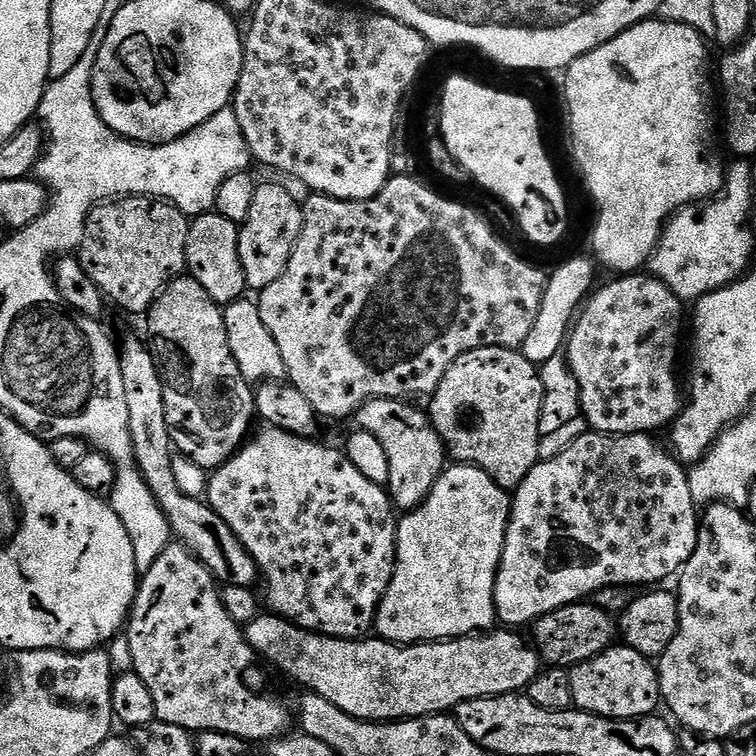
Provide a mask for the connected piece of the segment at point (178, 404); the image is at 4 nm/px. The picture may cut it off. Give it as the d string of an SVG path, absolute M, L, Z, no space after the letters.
M185 274L157 296L146 319L148 332L154 339L180 348L176 356L180 369L176 376L167 377L164 389L166 422L177 433L188 435L175 437L175 451L189 456L200 468L220 468L244 447L253 431L252 420L257 419L256 393L253 385L242 378L242 370L238 370L238 362L230 354L221 305L214 303L210 294Z

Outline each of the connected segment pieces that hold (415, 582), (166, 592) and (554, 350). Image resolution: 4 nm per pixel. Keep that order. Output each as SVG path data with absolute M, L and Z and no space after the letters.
M472 464L445 467L430 494L417 508L405 511L396 525L396 565L390 586L376 611L374 632L391 644L423 644L483 634L497 623L496 575L512 513L509 489L498 486Z
M169 542L166 550L154 558L154 566L141 575L126 625L126 636L127 632L128 656L132 659L130 668L142 678L142 682L146 682L154 698L156 719L182 726L193 734L221 731L247 742L272 742L289 731L287 706L276 696L251 692L246 686L244 672L253 667L254 653L244 636L244 628L226 614L218 582L210 570L206 570L206 566L202 566L202 562L183 544Z
M568 260L550 272L548 284L544 287L542 306L538 310L538 322L534 322L534 330L530 330L530 338L526 338L522 349L525 358L531 364L544 366L547 360L554 359L559 352L561 355L570 325L593 288L592 264L588 260Z

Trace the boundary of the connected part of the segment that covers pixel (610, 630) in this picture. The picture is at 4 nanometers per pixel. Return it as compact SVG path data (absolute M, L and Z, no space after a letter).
M577 602L562 606L538 618L531 625L530 631L532 631L531 643L547 667L571 670L613 647L615 640L612 639L617 639L618 624L614 616L606 610L591 602Z

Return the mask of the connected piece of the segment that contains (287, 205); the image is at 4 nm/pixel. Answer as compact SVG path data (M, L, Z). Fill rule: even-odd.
M257 183L250 214L246 214L243 224L239 225L238 238L238 258L242 258L242 274L248 288L254 290L253 293L264 292L266 286L282 278L286 262L290 262L290 254L294 254L298 234L302 234L303 225L304 210L299 199L296 201L280 184Z

